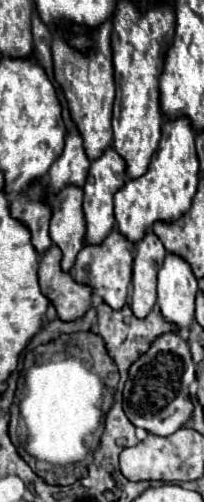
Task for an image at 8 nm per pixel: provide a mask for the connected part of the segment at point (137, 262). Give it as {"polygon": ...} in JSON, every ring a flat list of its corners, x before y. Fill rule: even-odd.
{"polygon":[[152,232,136,244,130,296,130,308,136,318,146,318,156,304,156,274,164,262,164,256,166,250]]}

